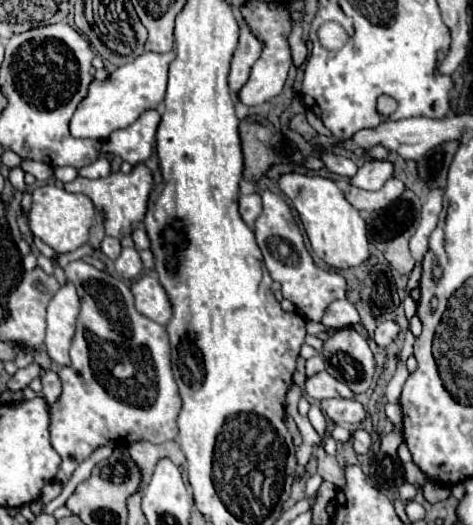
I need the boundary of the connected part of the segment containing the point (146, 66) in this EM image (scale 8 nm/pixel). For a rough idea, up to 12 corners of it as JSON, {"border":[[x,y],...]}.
{"border":[[142,53],[92,81],[74,137],[106,141],[156,109],[172,53]]}

